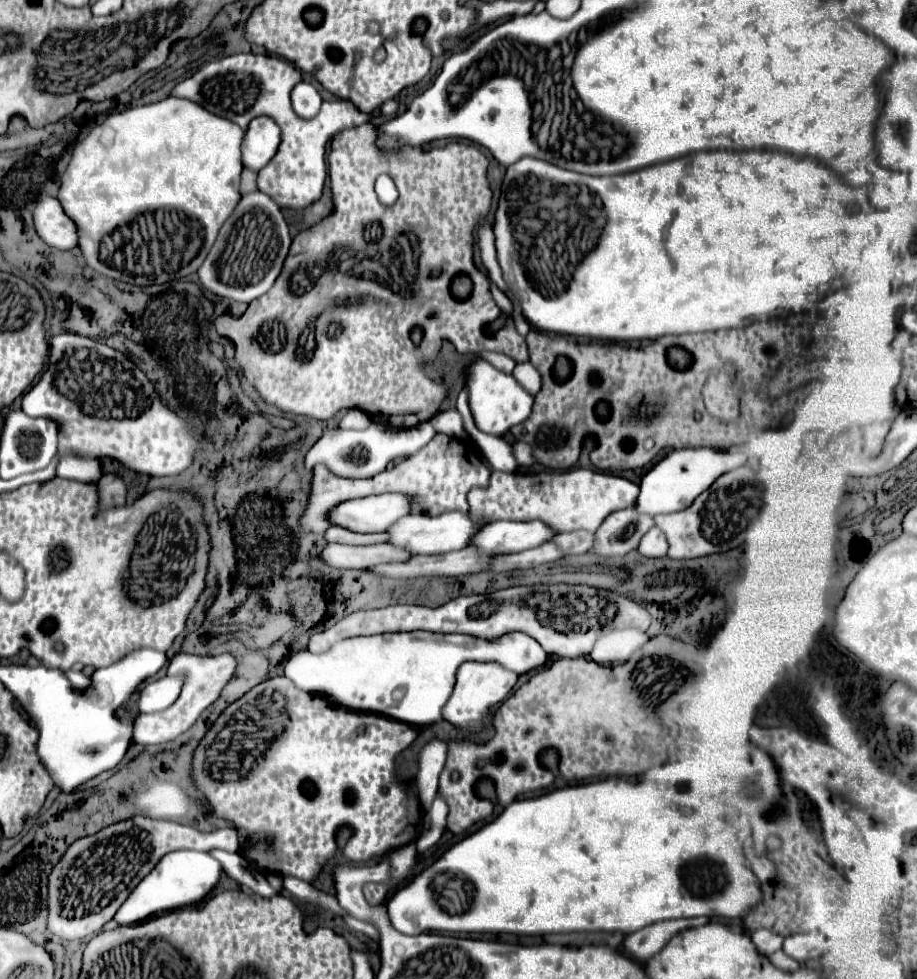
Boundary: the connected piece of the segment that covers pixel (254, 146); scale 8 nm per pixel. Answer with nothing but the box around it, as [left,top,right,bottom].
[243,117,281,169]

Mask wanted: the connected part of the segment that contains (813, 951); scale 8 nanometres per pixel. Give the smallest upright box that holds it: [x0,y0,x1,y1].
[783,933,825,961]

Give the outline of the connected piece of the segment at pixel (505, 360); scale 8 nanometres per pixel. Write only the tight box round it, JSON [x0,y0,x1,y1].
[479,351,515,373]

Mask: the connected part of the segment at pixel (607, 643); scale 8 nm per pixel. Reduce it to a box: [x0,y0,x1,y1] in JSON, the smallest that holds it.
[591,629,649,663]

